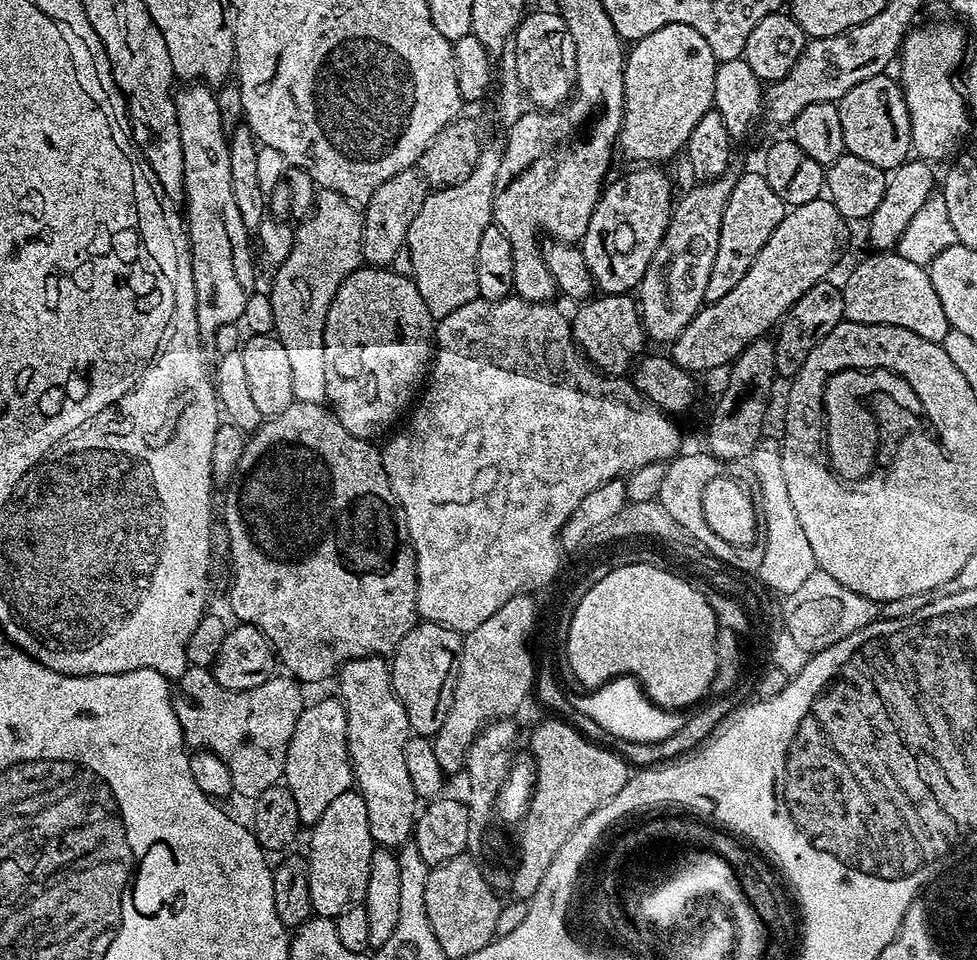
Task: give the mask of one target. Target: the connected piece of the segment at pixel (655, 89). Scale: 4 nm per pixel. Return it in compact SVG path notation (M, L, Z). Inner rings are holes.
M671 24L646 34L646 38L631 45L624 61L624 124L620 128L619 151L624 151L632 162L647 162L656 166L660 160L672 160L685 151L690 130L698 126L702 114L713 111L714 74L718 61L706 43L706 38L694 26Z

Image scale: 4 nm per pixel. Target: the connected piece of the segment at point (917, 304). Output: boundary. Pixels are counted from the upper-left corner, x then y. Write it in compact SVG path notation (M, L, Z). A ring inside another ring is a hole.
M884 250L884 251L881 251L879 254L872 254L872 255L876 255L876 256L866 257L865 260L862 261L861 264L858 265L857 268L854 269L853 272L850 273L848 277L845 278L845 280L842 280L842 291L844 293L844 319L849 320L850 322L858 322L859 324L881 324L882 326L898 326L902 330L910 330L914 334L918 334L918 338L926 338L926 342L934 342L935 344L943 344L950 325L948 323L948 319L946 318L946 310L942 310L942 302L941 300L938 299L938 294L936 293L936 291L934 291L934 282L930 282L930 274L928 273L927 267L919 265L915 262L910 262L909 259L900 256L896 250Z

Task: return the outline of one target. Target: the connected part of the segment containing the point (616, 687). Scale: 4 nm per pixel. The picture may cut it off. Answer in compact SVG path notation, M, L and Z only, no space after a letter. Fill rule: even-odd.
M616 677L597 689L576 693L571 697L571 702L580 714L593 719L608 732L609 737L617 740L661 741L682 730L687 720L687 715L681 711L664 709L654 704L633 677Z

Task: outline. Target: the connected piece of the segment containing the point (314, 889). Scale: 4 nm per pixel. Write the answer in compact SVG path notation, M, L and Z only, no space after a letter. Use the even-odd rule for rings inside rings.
M349 790L334 798L330 806L326 806L326 814L311 825L313 832L312 845L306 851L308 873L310 874L310 902L315 915L335 918L346 914L346 910L359 908L366 898L366 882L370 882L370 858L374 851L370 834L370 818L366 816L366 802L360 797L359 791Z

